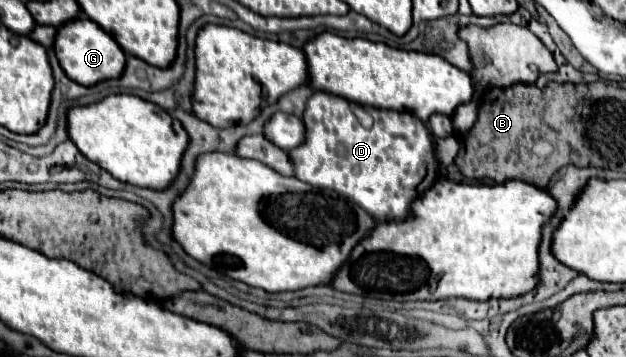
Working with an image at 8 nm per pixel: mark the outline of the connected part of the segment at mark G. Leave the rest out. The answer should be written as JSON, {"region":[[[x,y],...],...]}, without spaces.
{"region":[[[79,16],[73,22],[59,28],[59,34],[55,40],[55,54],[63,70],[69,74],[69,78],[73,78],[73,82],[83,86],[93,86],[109,78],[119,78],[127,62],[123,48],[87,16]]]}

